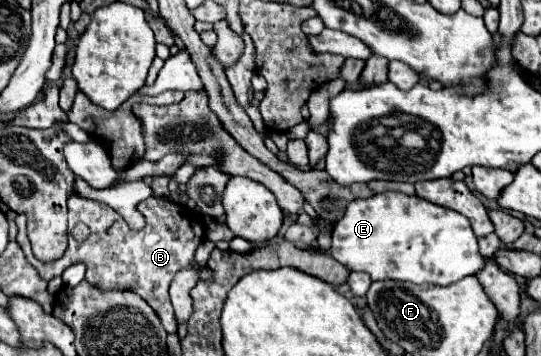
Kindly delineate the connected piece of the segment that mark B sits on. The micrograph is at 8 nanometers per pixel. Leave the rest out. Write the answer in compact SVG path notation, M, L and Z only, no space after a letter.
M72 194L68 200L68 248L60 260L54 262L36 260L30 248L30 240L26 236L24 216L16 216L18 244L22 244L28 262L38 270L38 274L44 280L62 276L64 270L74 262L84 262L88 266L86 280L90 284L100 286L104 290L112 288L134 290L156 310L166 332L170 334L178 330L178 322L170 302L170 282L178 270L192 264L198 244L202 244L202 240L206 238L204 218L190 208L186 208L184 212L180 204L166 198L146 198L144 202L138 204L138 212L142 212L148 224L142 230L132 230L128 222L110 206Z

